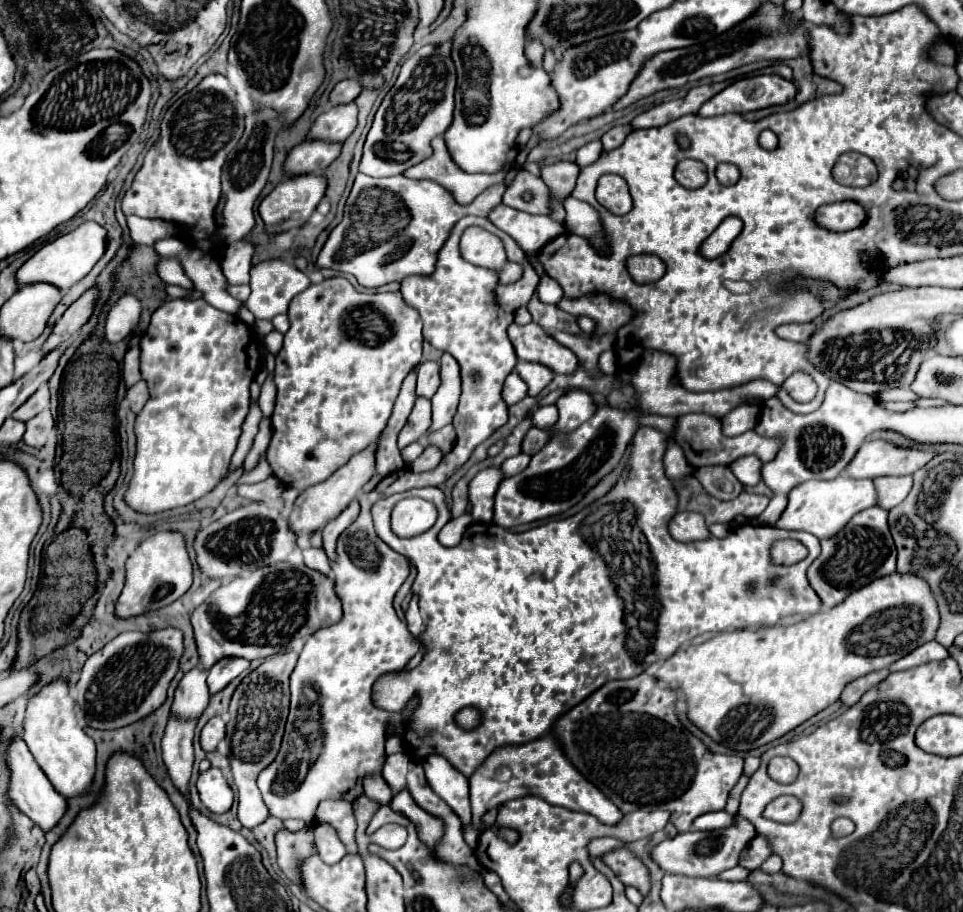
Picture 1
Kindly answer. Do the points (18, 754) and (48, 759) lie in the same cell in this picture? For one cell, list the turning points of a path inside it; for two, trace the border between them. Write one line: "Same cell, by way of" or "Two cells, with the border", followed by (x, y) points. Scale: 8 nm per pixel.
Two cells, with the border (22, 737), (29, 751), (33, 754), (35, 761), (43, 770), (43, 773), (47, 775), (53, 787), (67, 799)

